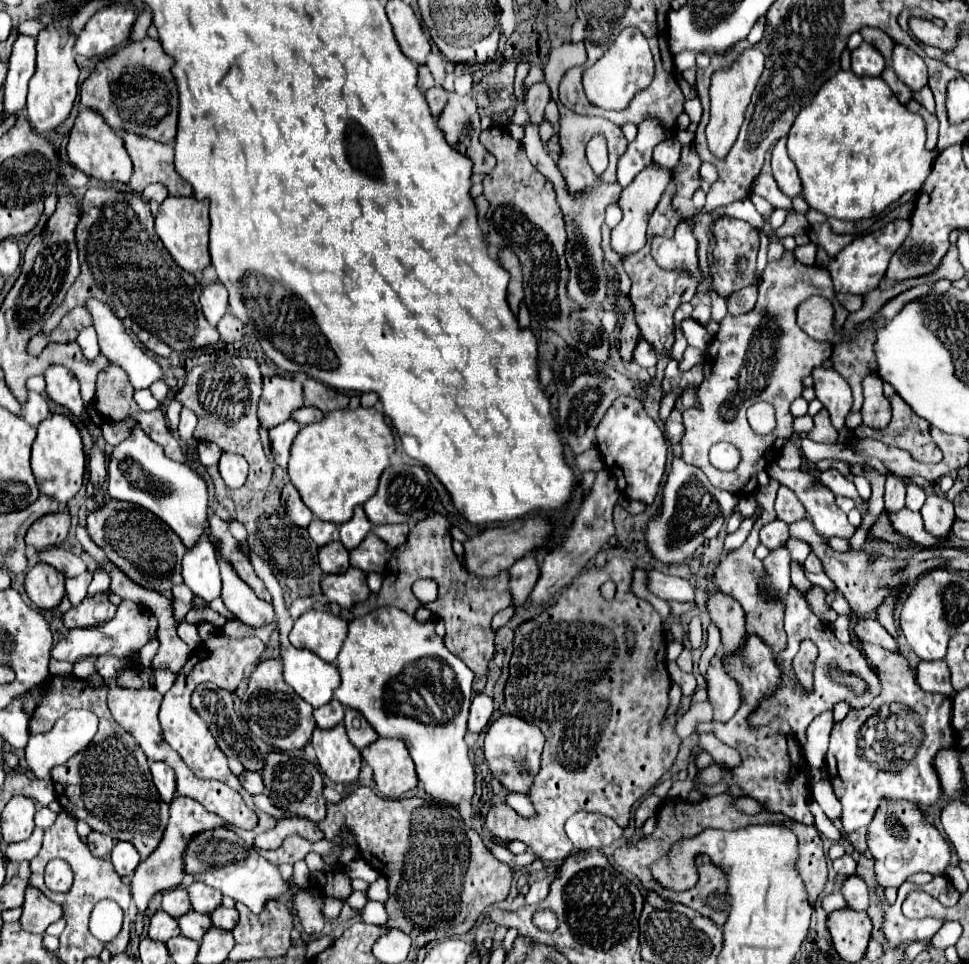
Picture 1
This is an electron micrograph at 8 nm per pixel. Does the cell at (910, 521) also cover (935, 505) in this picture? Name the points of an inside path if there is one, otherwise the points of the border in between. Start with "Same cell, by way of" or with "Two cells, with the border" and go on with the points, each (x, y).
Two cells, with the border (920, 511), (924, 523), (924, 528), (934, 538), (943, 540)

